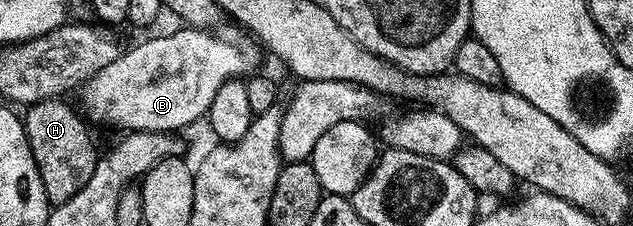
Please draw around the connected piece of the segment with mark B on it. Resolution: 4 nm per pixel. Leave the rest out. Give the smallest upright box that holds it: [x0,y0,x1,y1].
[83,26,260,133]

